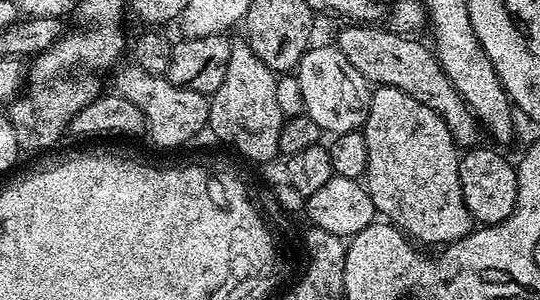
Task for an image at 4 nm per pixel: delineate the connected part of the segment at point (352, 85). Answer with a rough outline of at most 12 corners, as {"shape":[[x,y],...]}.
{"shape":[[312,46],[297,75],[320,133],[362,129],[369,82],[338,46]]}

